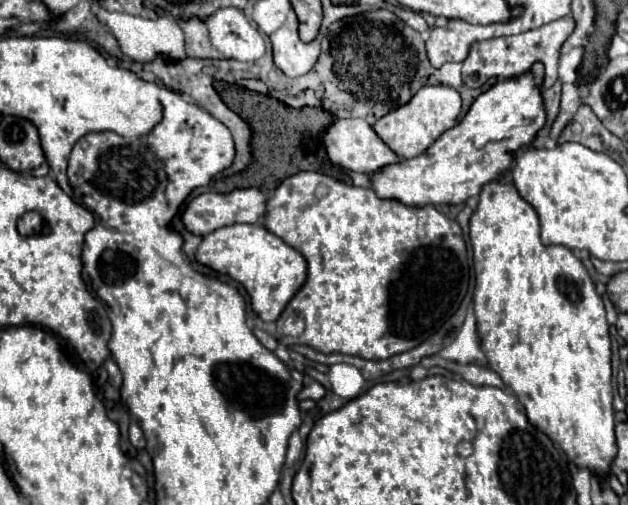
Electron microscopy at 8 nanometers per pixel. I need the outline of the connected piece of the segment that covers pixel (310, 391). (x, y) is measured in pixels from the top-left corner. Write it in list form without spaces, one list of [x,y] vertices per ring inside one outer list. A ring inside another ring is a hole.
[[[309,381],[309,383],[299,391],[297,399],[299,399],[299,401],[303,401],[303,399],[315,399],[315,401],[319,401],[323,395],[325,395],[325,389],[323,389],[317,381]]]

